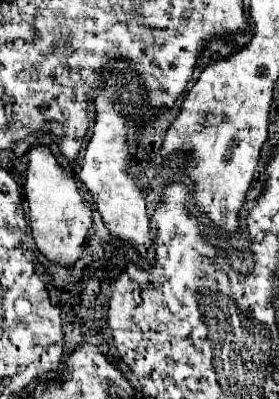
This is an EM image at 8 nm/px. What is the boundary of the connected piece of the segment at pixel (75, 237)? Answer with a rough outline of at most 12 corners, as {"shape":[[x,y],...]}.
{"shape":[[50,145],[28,151],[26,201],[36,247],[72,265],[92,209]]}

